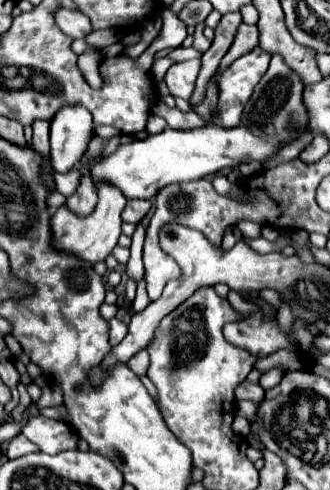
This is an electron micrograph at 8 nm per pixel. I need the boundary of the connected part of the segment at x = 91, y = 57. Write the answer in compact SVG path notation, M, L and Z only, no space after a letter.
M90 49L88 53L84 53L84 55L78 57L78 65L80 65L82 73L86 75L86 79L88 79L88 83L90 83L92 87L98 87L98 85L102 83L100 73L98 73L100 59L102 59L102 57L100 57L100 51L98 51L98 49Z

